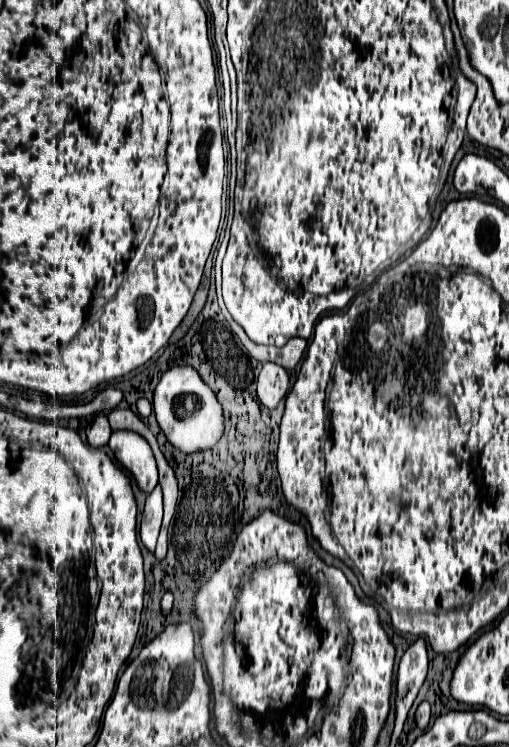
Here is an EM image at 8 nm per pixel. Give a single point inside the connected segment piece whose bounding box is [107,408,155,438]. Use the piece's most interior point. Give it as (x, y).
(128, 419)

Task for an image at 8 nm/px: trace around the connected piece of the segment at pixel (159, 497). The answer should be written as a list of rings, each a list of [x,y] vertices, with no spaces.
[[[155,486],[155,490],[147,496],[143,518],[141,518],[141,528],[139,528],[141,542],[151,552],[155,550],[157,534],[161,528],[161,518],[163,518],[163,494],[161,494],[161,486]]]

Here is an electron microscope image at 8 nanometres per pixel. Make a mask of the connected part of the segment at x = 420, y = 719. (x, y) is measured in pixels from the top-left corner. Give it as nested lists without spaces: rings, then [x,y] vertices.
[[[421,702],[419,704],[417,714],[415,714],[415,720],[417,720],[417,726],[421,730],[425,730],[429,726],[429,720],[431,720],[431,706],[429,706],[429,702]]]

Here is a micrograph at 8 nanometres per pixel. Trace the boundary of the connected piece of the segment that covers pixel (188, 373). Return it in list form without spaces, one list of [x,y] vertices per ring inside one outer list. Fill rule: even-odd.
[[[175,366],[161,376],[155,388],[153,410],[167,440],[181,452],[199,452],[211,448],[223,434],[221,404],[191,366]]]

